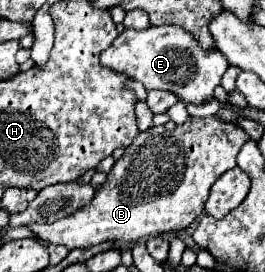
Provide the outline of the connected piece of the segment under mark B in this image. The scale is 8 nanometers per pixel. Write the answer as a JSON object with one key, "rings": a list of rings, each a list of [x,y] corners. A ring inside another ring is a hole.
{"rings":[[[215,116],[207,118],[189,118],[185,124],[167,122],[165,126],[153,126],[141,132],[131,146],[125,148],[125,154],[115,162],[103,186],[97,188],[93,200],[77,210],[75,214],[61,218],[53,224],[29,224],[27,228],[45,244],[61,244],[69,250],[89,248],[105,240],[115,242],[137,242],[141,238],[153,238],[161,232],[179,232],[187,228],[195,218],[203,214],[203,206],[209,198],[213,182],[237,166],[237,154],[249,136],[235,122],[221,122]]]}

